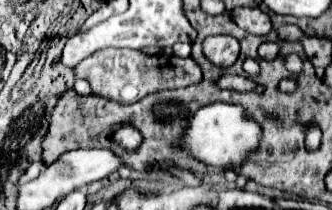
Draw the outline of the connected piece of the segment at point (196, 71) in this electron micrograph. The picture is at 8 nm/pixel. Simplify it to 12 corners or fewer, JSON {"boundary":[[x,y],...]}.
{"boundary":[[104,48],[74,74],[118,104],[202,82],[192,58]]}

